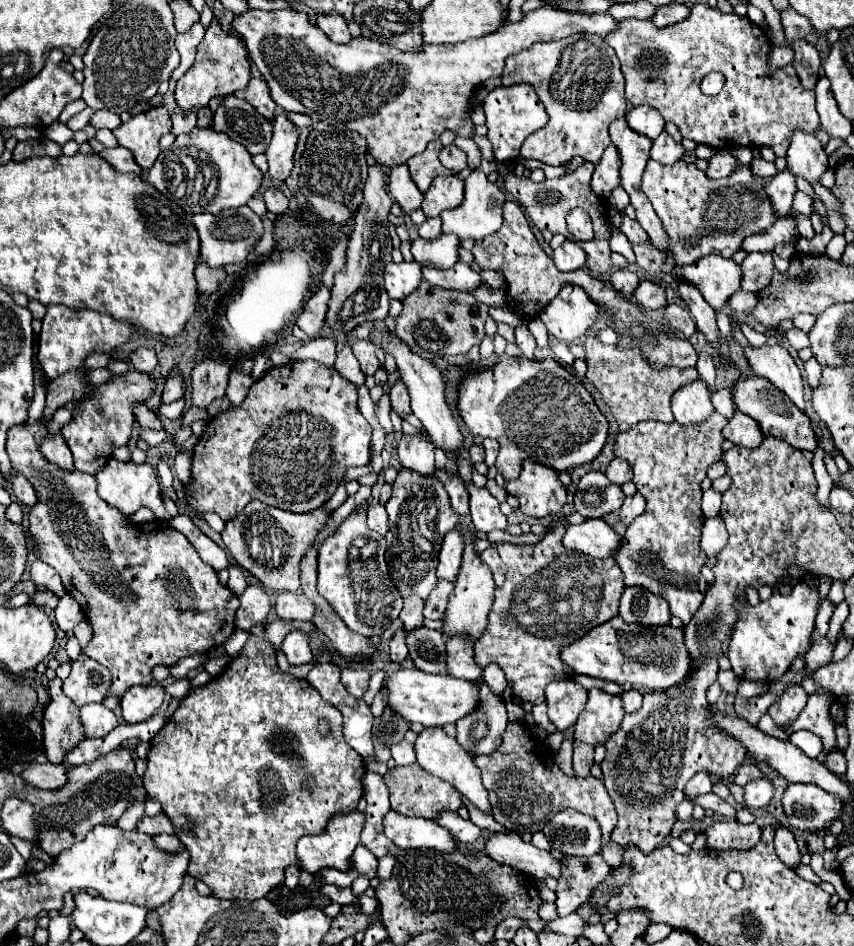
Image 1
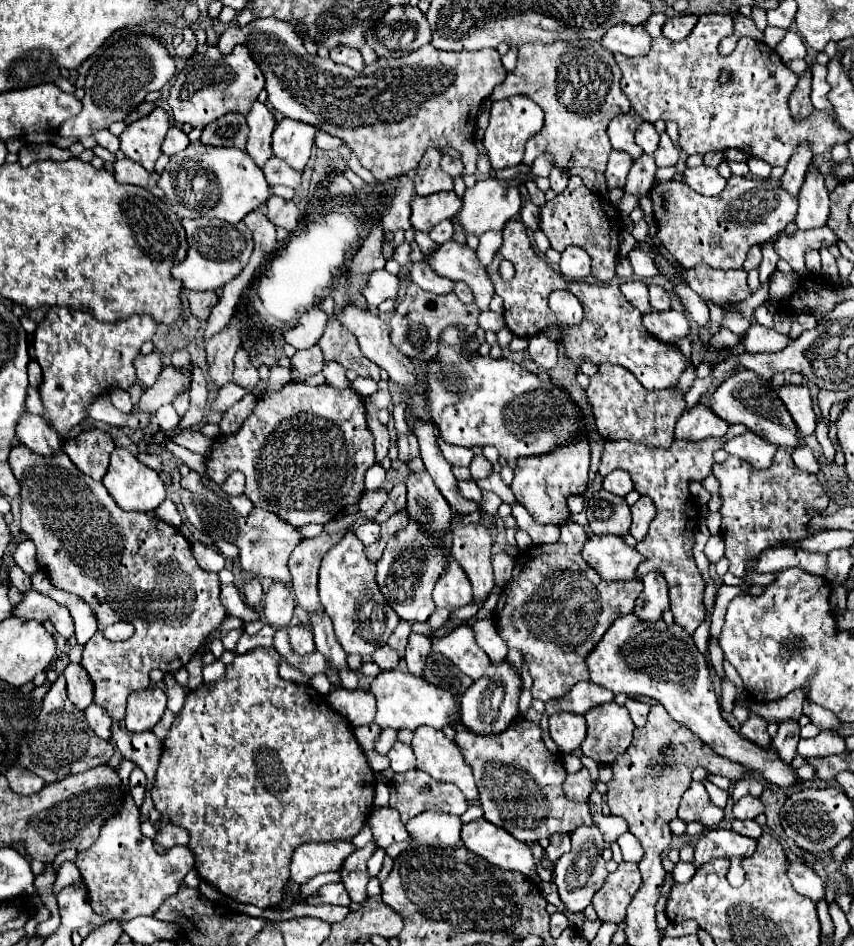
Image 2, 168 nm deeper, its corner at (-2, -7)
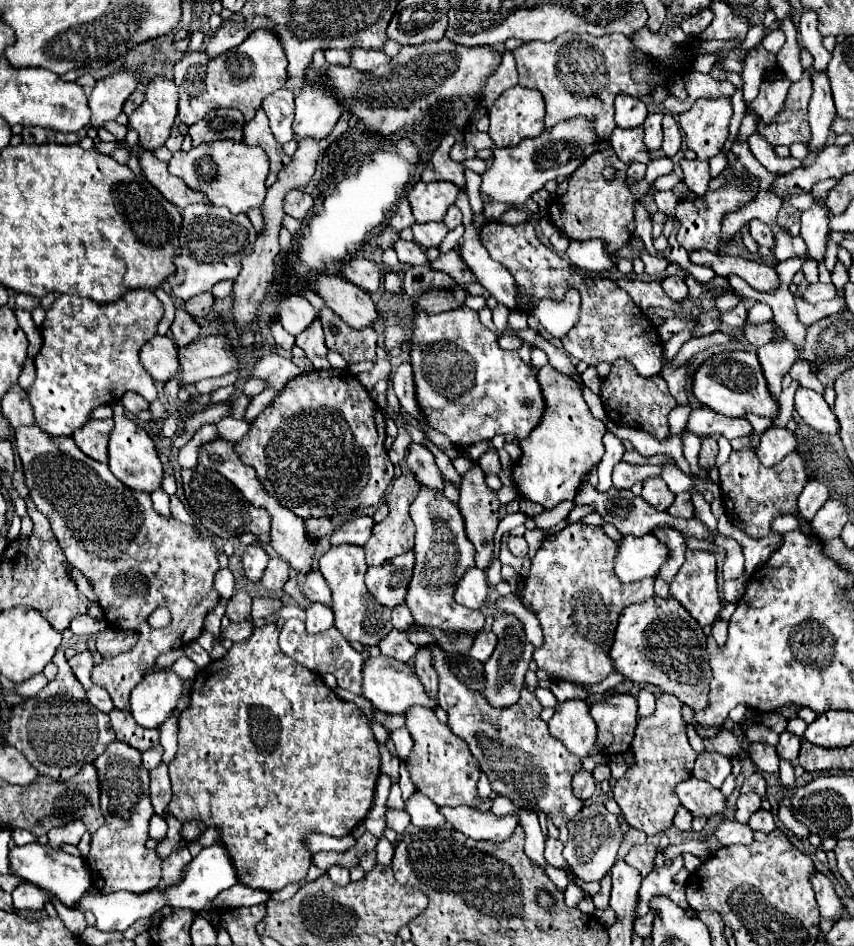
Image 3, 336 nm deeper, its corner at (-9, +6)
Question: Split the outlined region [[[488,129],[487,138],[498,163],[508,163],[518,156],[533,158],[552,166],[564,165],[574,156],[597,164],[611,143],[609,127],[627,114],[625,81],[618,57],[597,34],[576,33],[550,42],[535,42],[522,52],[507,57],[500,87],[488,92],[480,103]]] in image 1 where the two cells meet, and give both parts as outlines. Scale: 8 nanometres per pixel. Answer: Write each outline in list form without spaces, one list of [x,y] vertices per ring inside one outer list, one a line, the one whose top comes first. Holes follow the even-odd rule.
[[[571,34],[562,40],[535,42],[527,50],[507,57],[501,85],[522,83],[533,86],[549,121],[524,140],[520,156],[552,166],[564,165],[574,156],[581,156],[584,161],[596,165],[611,143],[610,124],[627,114],[620,61],[604,37]]]
[[[528,84],[502,86],[488,92],[480,103],[485,115],[485,125],[488,129],[487,138],[492,144],[492,149],[498,163],[508,163],[520,156],[521,146],[524,140],[536,130],[544,128],[548,124],[549,116],[540,103],[540,99]]]

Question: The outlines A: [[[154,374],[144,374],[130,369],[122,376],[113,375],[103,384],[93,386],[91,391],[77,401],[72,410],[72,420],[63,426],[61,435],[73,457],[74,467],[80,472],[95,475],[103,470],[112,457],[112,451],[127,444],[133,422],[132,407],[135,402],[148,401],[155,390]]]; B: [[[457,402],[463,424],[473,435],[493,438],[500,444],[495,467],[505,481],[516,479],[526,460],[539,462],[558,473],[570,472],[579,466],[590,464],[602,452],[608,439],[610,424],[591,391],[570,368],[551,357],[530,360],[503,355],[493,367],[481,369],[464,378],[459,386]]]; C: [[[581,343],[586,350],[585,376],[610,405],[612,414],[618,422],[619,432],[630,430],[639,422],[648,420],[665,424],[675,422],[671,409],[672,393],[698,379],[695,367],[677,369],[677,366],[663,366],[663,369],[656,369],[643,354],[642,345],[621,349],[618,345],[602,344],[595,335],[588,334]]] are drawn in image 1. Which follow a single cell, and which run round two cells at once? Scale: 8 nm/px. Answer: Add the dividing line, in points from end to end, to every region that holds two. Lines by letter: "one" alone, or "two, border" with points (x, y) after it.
A: one
B: one
C: one

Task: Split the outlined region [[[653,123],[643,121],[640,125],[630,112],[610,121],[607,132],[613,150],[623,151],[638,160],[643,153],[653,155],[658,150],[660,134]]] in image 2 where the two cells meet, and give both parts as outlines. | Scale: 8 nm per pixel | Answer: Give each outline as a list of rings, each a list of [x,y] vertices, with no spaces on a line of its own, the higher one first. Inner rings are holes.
[[[630,112],[612,119],[607,127],[607,132],[613,150],[626,152],[632,156],[632,159],[638,160],[644,153],[635,142],[635,131],[638,126]]]
[[[643,121],[635,131],[635,142],[645,154],[653,155],[658,150],[660,134],[653,123]]]

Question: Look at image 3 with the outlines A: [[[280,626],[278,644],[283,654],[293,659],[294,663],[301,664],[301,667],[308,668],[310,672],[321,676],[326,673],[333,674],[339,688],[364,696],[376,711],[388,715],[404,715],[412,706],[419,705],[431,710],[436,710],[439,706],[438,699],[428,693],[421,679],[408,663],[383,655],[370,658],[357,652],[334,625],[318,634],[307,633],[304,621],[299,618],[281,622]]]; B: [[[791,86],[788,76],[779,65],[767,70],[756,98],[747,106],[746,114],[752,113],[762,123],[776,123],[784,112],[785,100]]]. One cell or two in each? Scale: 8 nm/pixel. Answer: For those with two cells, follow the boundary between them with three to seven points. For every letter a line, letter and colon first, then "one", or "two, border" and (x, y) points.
A: two, border (365, 656), (362, 668), (361, 691), (363, 695)
B: one

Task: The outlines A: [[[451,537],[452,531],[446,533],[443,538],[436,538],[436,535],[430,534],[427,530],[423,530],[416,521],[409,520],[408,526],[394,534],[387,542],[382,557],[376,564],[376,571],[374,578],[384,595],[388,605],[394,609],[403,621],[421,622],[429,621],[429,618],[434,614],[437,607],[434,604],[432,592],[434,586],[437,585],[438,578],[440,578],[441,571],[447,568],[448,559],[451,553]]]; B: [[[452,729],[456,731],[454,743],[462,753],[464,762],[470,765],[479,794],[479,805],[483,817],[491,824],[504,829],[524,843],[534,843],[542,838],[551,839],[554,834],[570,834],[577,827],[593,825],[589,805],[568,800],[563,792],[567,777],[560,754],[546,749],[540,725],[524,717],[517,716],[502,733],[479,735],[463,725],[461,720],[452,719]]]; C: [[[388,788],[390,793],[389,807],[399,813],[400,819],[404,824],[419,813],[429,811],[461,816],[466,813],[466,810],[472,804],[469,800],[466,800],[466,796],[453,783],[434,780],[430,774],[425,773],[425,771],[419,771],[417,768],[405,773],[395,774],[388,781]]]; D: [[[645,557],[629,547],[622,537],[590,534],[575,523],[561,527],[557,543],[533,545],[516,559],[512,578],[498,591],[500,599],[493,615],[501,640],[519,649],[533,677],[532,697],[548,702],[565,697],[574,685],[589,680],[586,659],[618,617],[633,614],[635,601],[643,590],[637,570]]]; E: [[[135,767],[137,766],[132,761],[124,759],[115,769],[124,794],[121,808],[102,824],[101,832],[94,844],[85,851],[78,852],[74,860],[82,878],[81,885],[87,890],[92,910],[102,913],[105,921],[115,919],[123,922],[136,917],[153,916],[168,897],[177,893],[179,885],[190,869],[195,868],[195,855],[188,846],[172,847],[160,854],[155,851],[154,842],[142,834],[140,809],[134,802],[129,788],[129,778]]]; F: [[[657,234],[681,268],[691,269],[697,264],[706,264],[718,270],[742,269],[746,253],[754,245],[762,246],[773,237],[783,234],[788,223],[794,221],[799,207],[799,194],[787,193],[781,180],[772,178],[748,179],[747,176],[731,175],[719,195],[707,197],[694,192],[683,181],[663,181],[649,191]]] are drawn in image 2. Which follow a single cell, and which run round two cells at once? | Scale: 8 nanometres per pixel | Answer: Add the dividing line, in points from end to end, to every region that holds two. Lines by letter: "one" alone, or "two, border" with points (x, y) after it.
A: one
B: one
C: one
D: two, border (590, 534), (581, 548), (581, 557), (604, 580), (626, 581), (637, 579)
E: one
F: one

